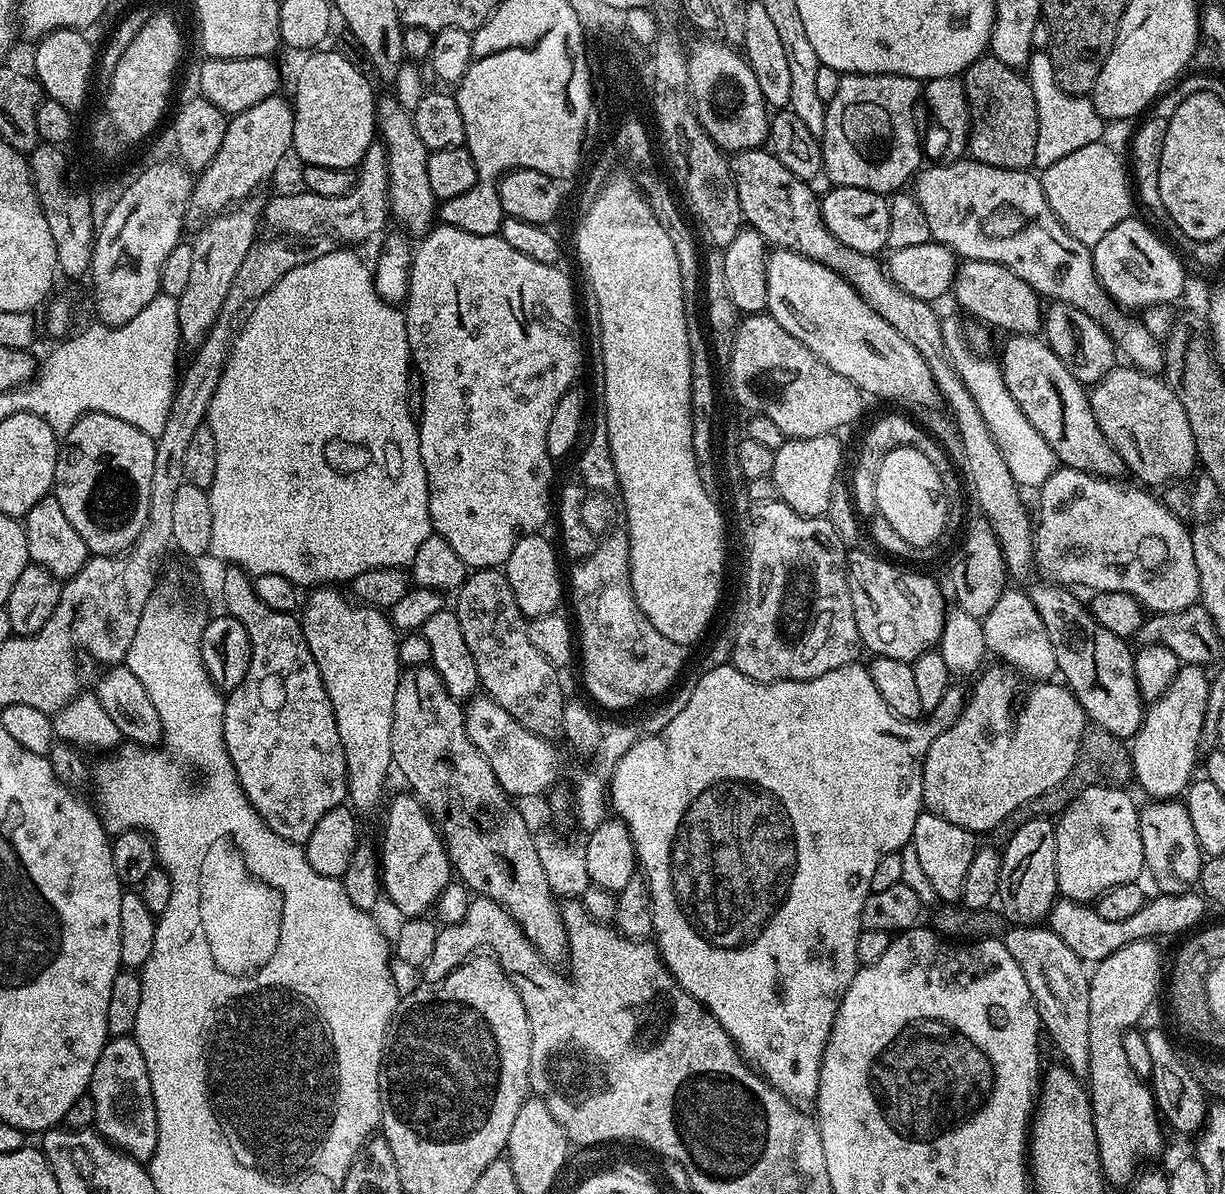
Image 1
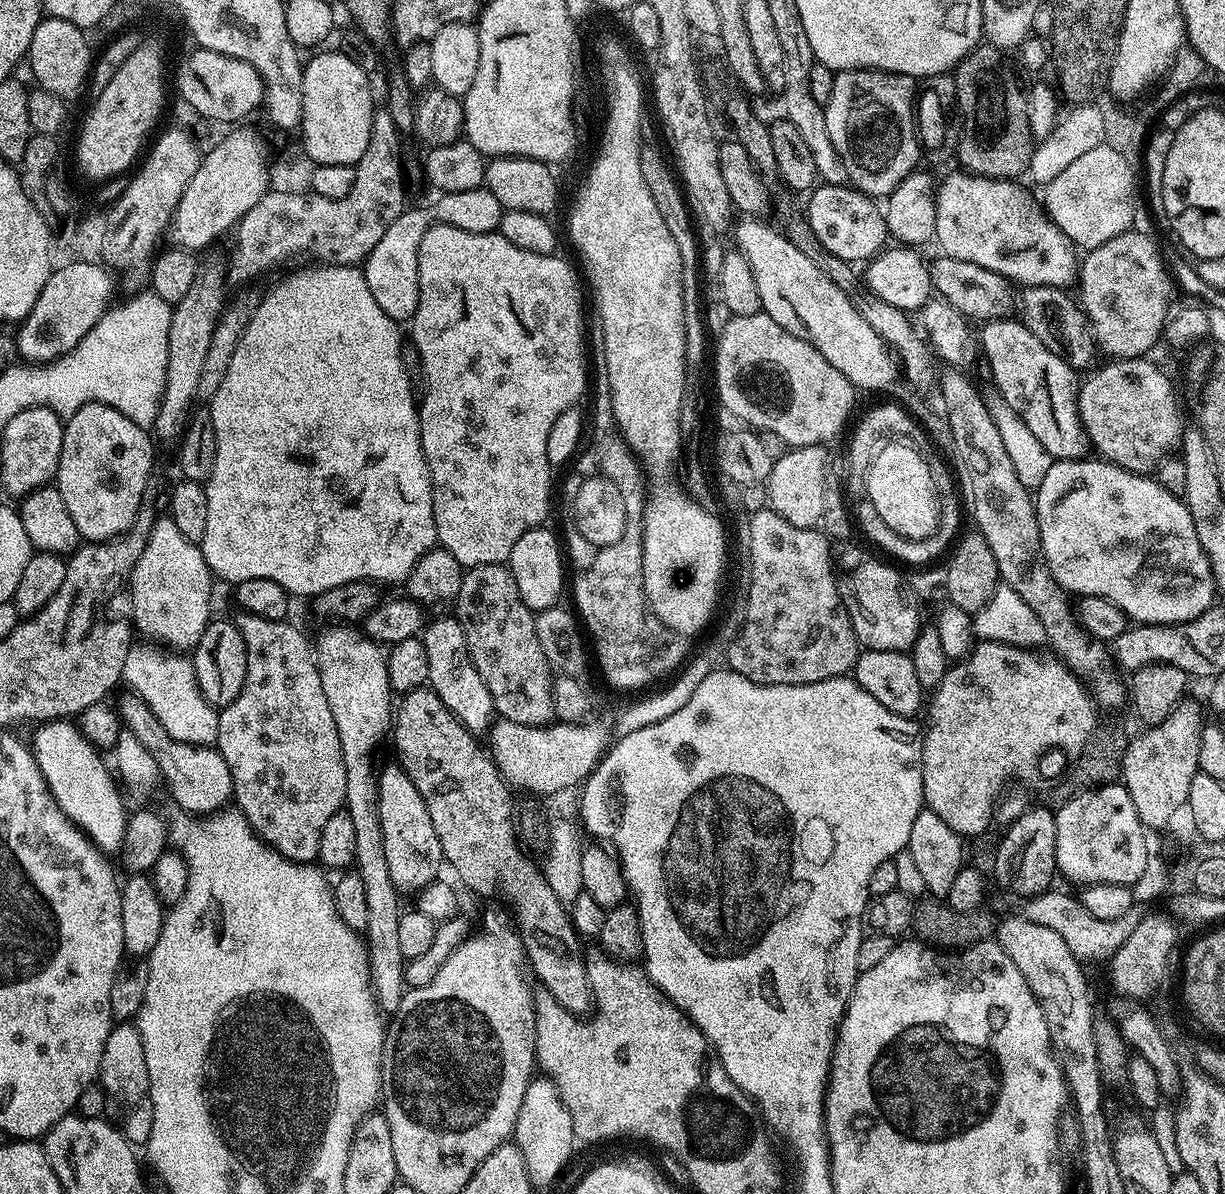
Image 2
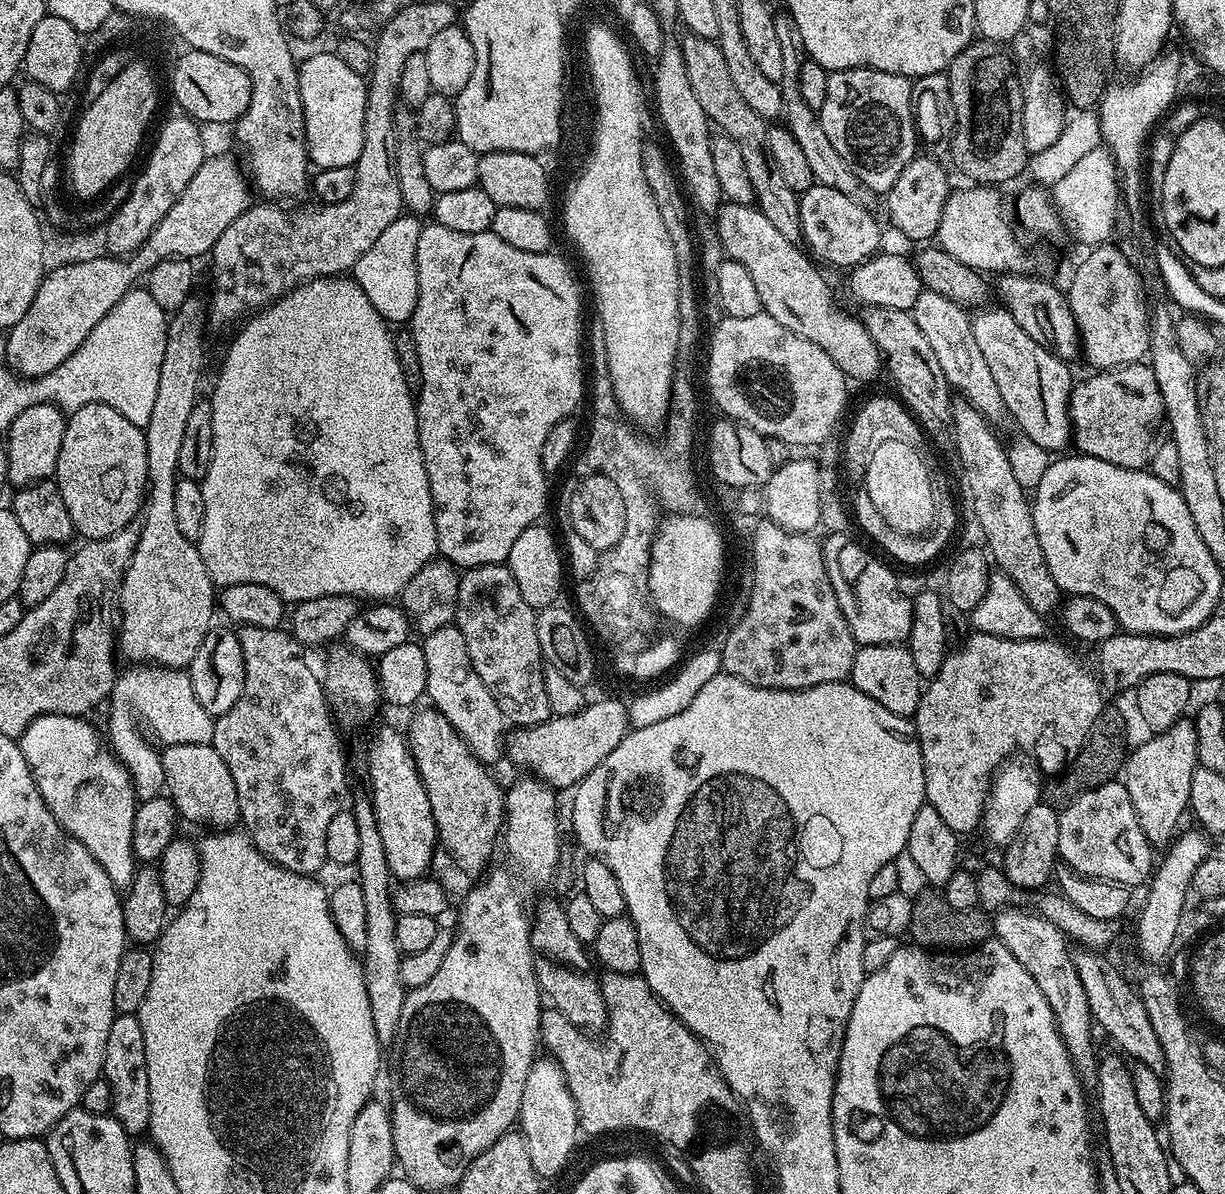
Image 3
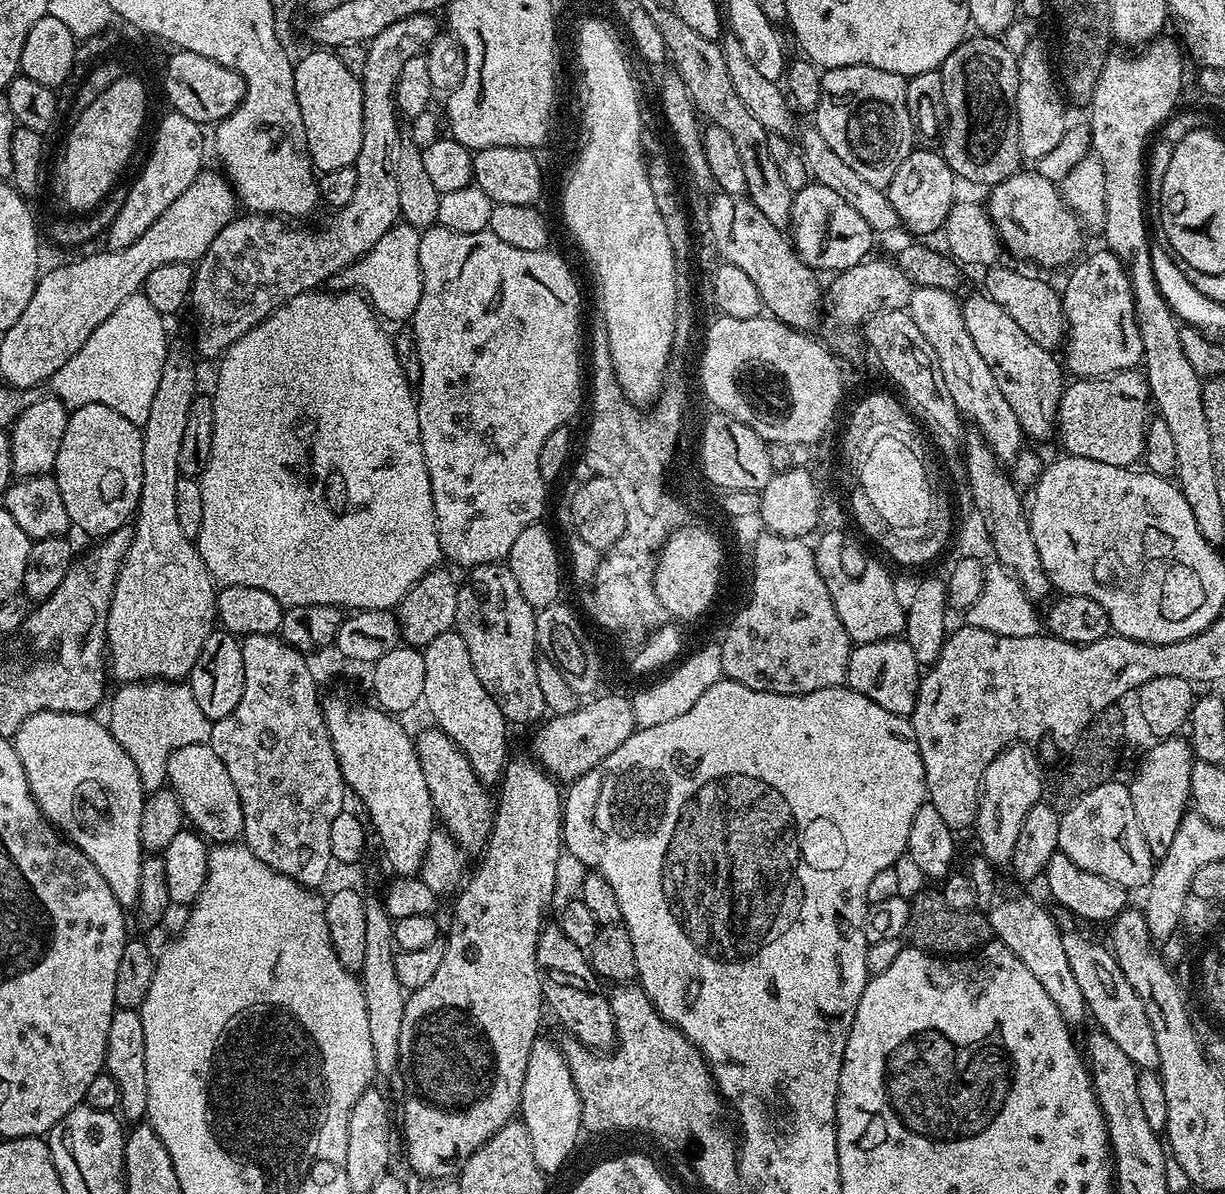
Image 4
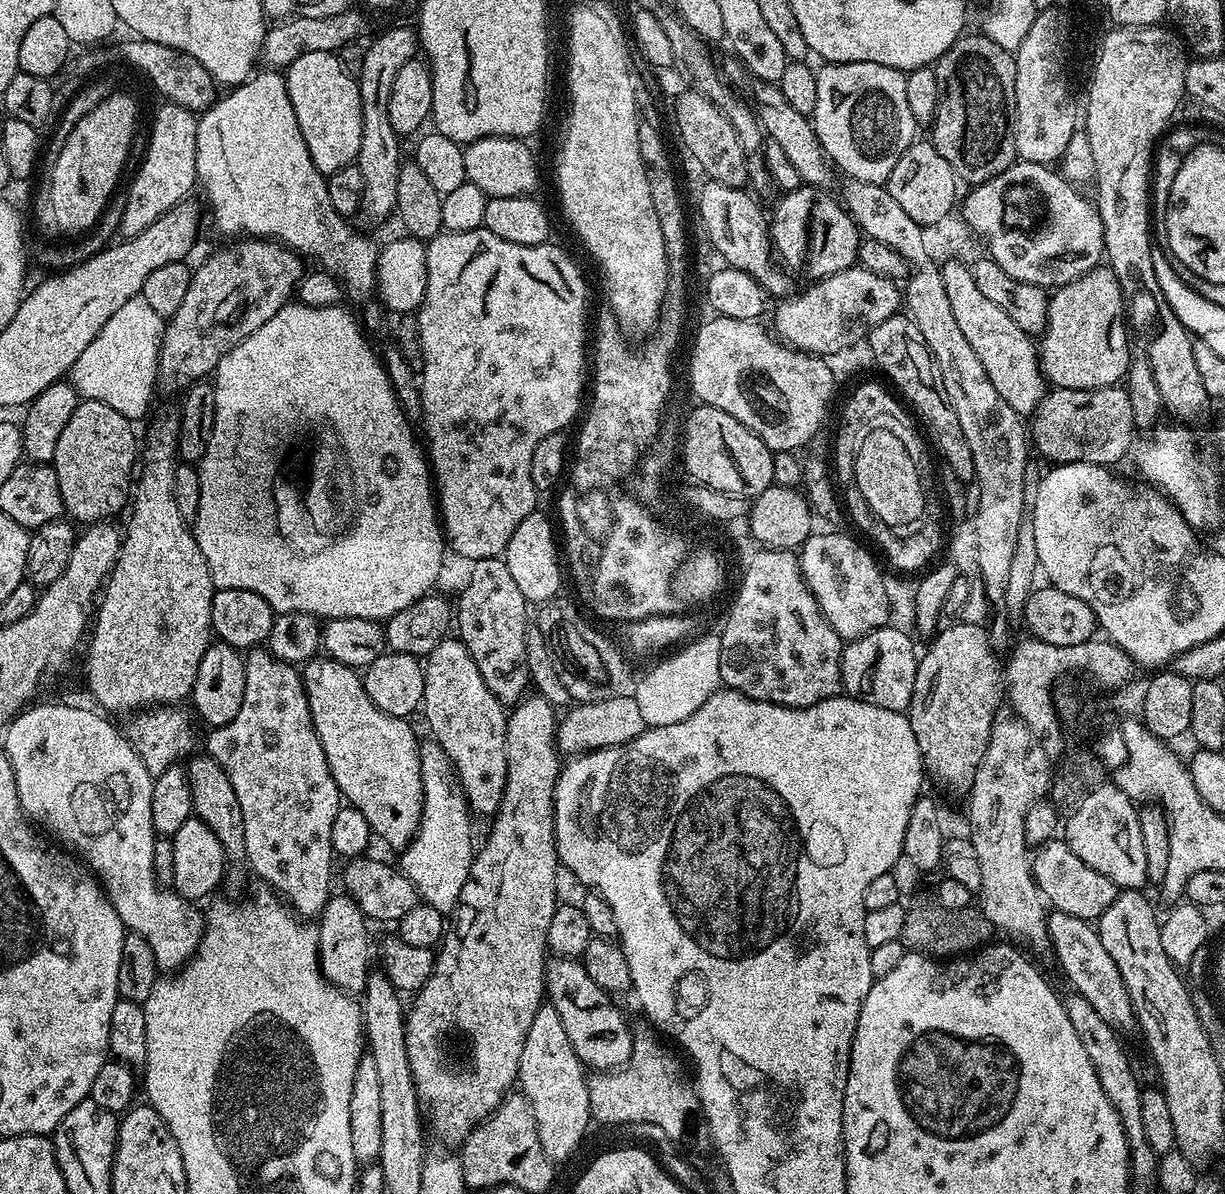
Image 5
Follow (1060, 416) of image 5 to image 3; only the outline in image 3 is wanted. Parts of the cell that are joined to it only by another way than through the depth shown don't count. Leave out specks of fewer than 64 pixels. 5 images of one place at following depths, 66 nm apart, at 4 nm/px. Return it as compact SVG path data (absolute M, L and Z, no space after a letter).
M1147 363L1121 364L1118 368L1096 370L1089 380L1075 385L1072 396L1068 400L1068 417L1072 419L1074 444L1085 456L1102 458L1111 464L1123 468L1143 469L1151 461L1152 453L1158 444L1156 431L1166 424L1164 399L1158 388L1158 378L1154 378L1154 370Z

